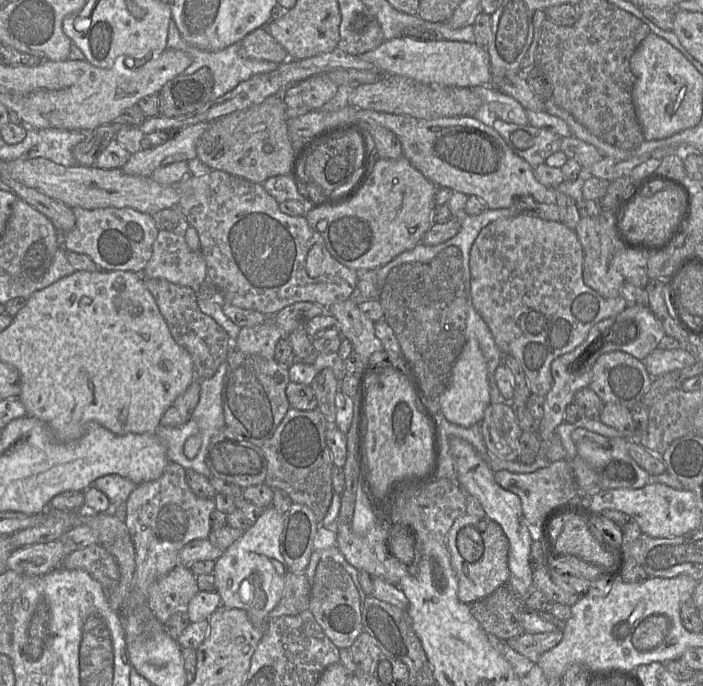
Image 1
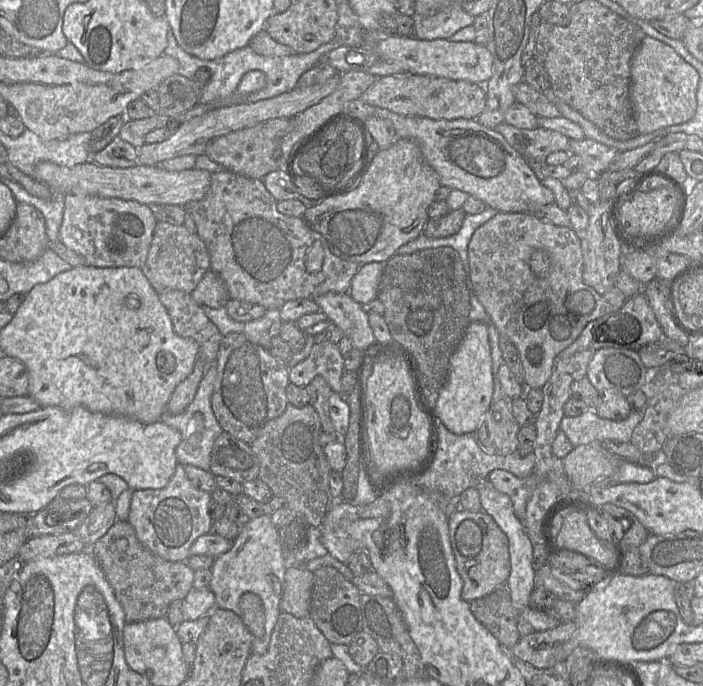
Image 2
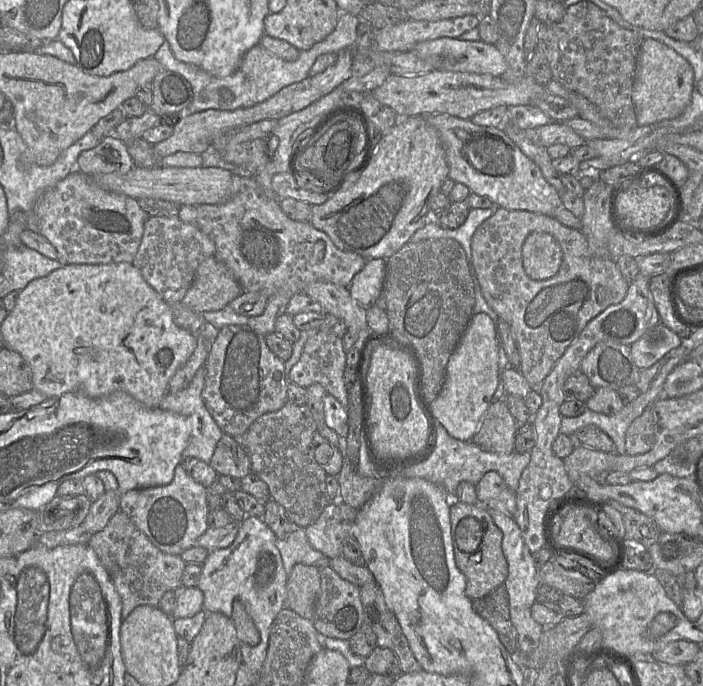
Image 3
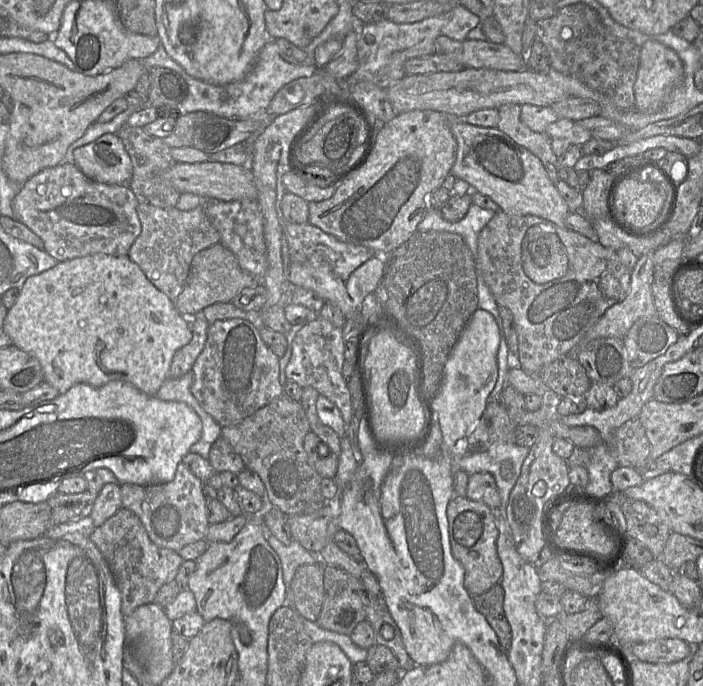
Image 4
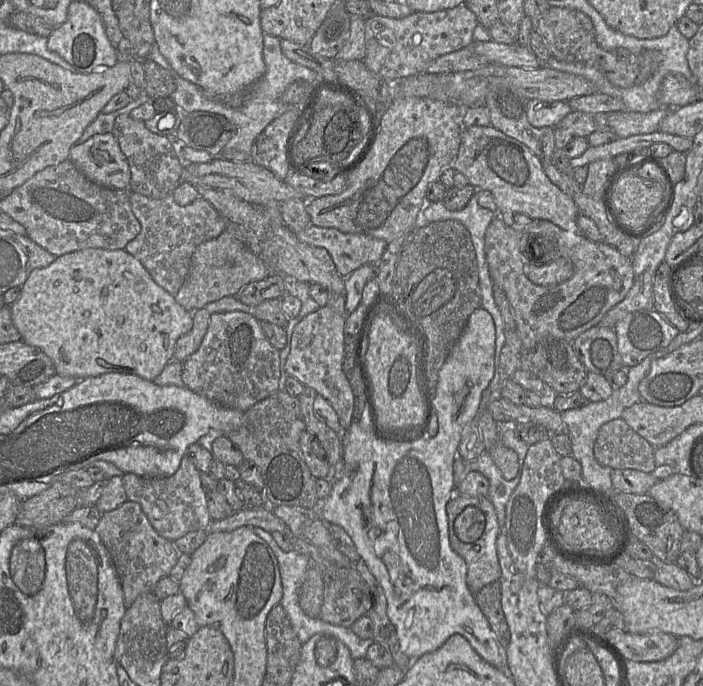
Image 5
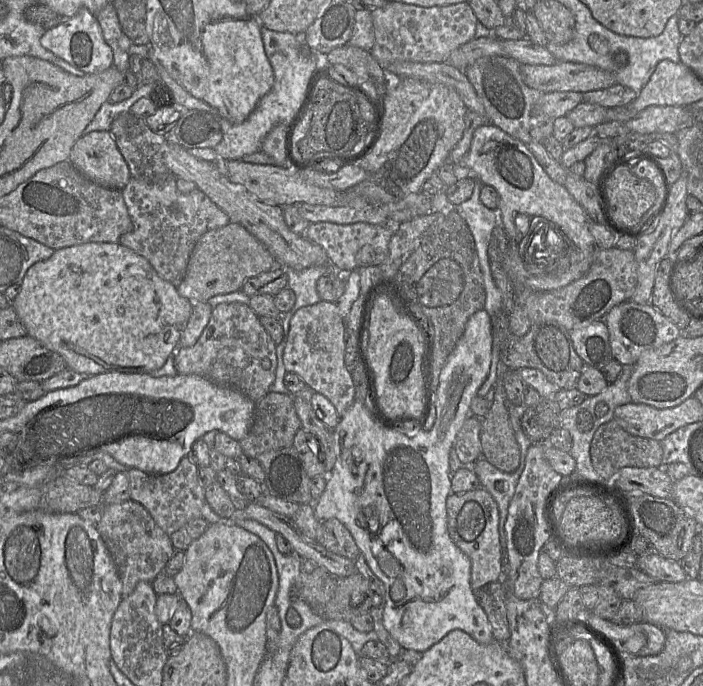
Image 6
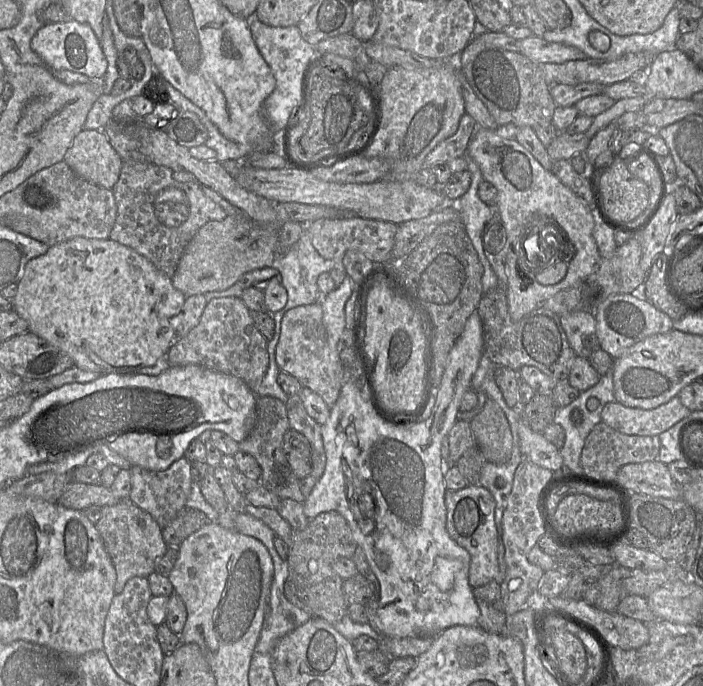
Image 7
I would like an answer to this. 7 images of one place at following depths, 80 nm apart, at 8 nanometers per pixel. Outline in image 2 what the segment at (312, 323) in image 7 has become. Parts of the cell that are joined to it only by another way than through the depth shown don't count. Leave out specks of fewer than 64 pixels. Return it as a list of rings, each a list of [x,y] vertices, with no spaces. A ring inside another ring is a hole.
[[[331,342],[315,343],[308,357],[289,370],[289,382],[306,387],[316,376],[322,376],[333,392],[342,392],[344,356],[338,344]]]

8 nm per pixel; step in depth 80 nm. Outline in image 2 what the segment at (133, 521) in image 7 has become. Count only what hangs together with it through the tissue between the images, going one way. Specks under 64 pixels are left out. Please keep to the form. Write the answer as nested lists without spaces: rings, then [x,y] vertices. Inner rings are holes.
[[[116,520],[107,533],[88,548],[114,590],[115,597],[123,609],[125,623],[166,617],[170,603],[183,600],[193,588],[194,571],[188,567],[186,562],[171,562],[154,555],[141,544],[133,526],[128,521]]]

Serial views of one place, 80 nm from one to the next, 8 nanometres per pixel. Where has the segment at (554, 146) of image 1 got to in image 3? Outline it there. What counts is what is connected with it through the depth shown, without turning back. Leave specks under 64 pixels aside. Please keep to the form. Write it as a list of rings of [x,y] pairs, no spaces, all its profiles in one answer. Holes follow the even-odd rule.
[[[551,121],[536,128],[524,129],[525,136],[534,144],[548,148],[553,144],[567,145],[571,150],[585,143],[571,127],[563,122]]]

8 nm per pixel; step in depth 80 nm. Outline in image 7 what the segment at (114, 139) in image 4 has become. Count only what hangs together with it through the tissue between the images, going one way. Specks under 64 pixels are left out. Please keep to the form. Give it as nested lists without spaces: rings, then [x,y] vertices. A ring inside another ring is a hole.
[[[85,128],[74,138],[64,160],[76,174],[106,189],[115,186],[123,164],[104,131]]]

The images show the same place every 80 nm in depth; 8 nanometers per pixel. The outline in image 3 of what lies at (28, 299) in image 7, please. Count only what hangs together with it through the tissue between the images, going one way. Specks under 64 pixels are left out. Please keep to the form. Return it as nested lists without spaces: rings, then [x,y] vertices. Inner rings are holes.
[[[128,262],[69,264],[30,281],[2,322],[1,333],[3,347],[19,353],[31,367],[33,389],[48,398],[67,392],[100,398],[123,391],[148,408],[159,407],[171,378],[197,347],[196,337],[174,323],[169,304]]]

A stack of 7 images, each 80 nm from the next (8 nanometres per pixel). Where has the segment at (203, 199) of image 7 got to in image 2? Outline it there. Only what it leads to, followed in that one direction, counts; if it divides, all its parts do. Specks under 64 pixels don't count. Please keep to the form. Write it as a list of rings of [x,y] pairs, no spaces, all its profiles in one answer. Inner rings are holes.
[[[157,222],[147,259],[141,270],[158,293],[170,289],[191,293],[210,269],[210,255],[198,234],[189,232],[184,225]]]

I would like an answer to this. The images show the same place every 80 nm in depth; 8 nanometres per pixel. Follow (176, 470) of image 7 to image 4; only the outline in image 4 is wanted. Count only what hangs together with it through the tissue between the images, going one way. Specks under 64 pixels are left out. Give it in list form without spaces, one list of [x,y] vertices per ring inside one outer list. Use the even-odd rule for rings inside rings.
[[[181,461],[172,481],[163,484],[121,484],[122,507],[132,511],[142,522],[150,539],[159,547],[180,551],[184,546],[205,539],[210,526],[203,481]]]

